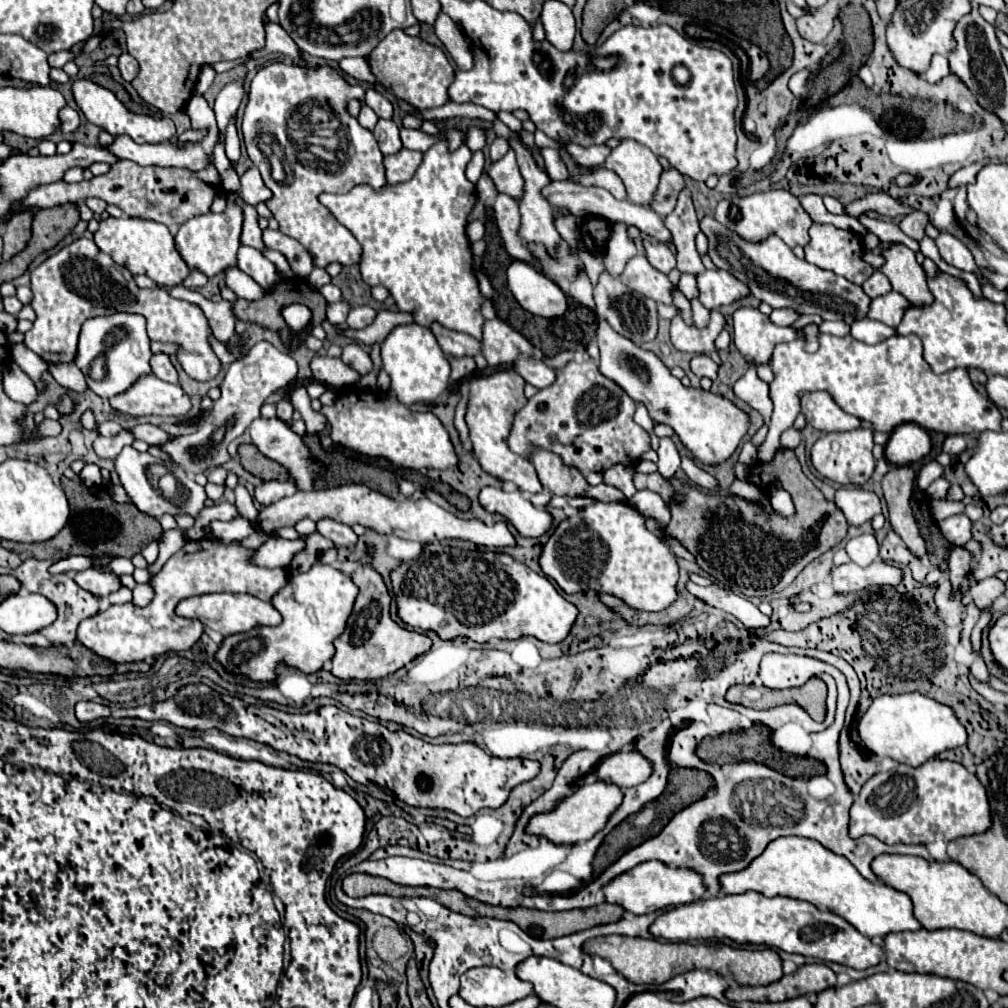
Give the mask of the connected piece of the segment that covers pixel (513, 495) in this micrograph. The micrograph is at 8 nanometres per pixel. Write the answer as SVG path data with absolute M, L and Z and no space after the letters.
M488 486L488 488L484 488L484 490L480 492L480 504L482 504L482 508L484 508L486 512L504 516L504 518L518 530L518 534L524 536L524 538L538 538L538 536L542 536L542 534L550 528L550 524L552 524L552 516L550 516L546 510L536 510L536 508L530 504L530 500L524 498L520 492L504 492L504 490L500 490L500 488Z

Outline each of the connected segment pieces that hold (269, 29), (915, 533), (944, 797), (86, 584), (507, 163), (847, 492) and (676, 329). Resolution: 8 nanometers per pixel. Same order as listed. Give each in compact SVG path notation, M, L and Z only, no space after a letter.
M264 18L264 30L266 32L265 47L260 51L253 51L251 54L253 58L260 58L273 52L282 52L290 56L296 64L302 64L298 58L298 46L292 42L292 38L284 32L280 24L274 24L268 18Z
M892 466L882 480L882 490L890 512L888 520L894 532L904 540L904 544L914 556L922 558L926 554L926 544L920 536L918 524L914 520L912 506L910 506L914 482L916 482L916 474L910 466Z
M930 758L918 768L896 766L894 770L874 774L862 786L860 794L854 798L854 804L850 806L848 814L850 814L850 824L848 824L850 838L860 838L864 834L870 834L882 840L884 844L930 844L938 832L946 842L950 842L962 836L982 834L992 826L988 796L980 780L972 772L968 772L962 764L940 758Z
M88 568L84 572L78 572L74 576L74 582L82 590L94 594L96 598L104 598L110 592L116 592L120 588L120 582L118 582L118 578L114 574L104 572L104 570L96 570L96 568Z
M508 150L508 154L504 158L490 164L488 176L490 176L490 180L494 182L494 186L500 194L508 194L516 202L522 200L524 178L520 174L520 168L516 164L516 156L514 156L512 150Z
M848 486L836 490L836 506L844 512L850 526L862 526L866 520L872 520L882 512L880 498L864 488Z
M712 310L712 320L710 320L708 328L704 328L704 330L684 324L680 314L676 314L672 318L672 330L670 330L672 344L682 352L706 354L718 362L718 352L716 352L714 340L722 328L724 328L724 316L718 310Z

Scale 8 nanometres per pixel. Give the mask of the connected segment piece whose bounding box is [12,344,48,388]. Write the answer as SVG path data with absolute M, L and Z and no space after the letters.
M16 344L16 346L12 348L12 360L34 380L34 384L36 384L38 388L44 386L42 380L40 380L40 376L42 376L42 372L48 370L48 364L46 364L40 356L36 356L36 354L34 354L32 350L28 350L24 344Z

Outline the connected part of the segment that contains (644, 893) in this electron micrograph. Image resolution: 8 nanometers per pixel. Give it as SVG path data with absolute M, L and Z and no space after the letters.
M648 860L648 862L634 866L628 872L622 872L620 876L612 878L602 888L602 892L604 892L606 902L610 902L610 904L618 904L632 914L648 914L648 912L654 912L660 908L688 904L688 902L700 898L704 894L704 884L702 884L700 874L696 874L694 870L672 868L658 860Z

